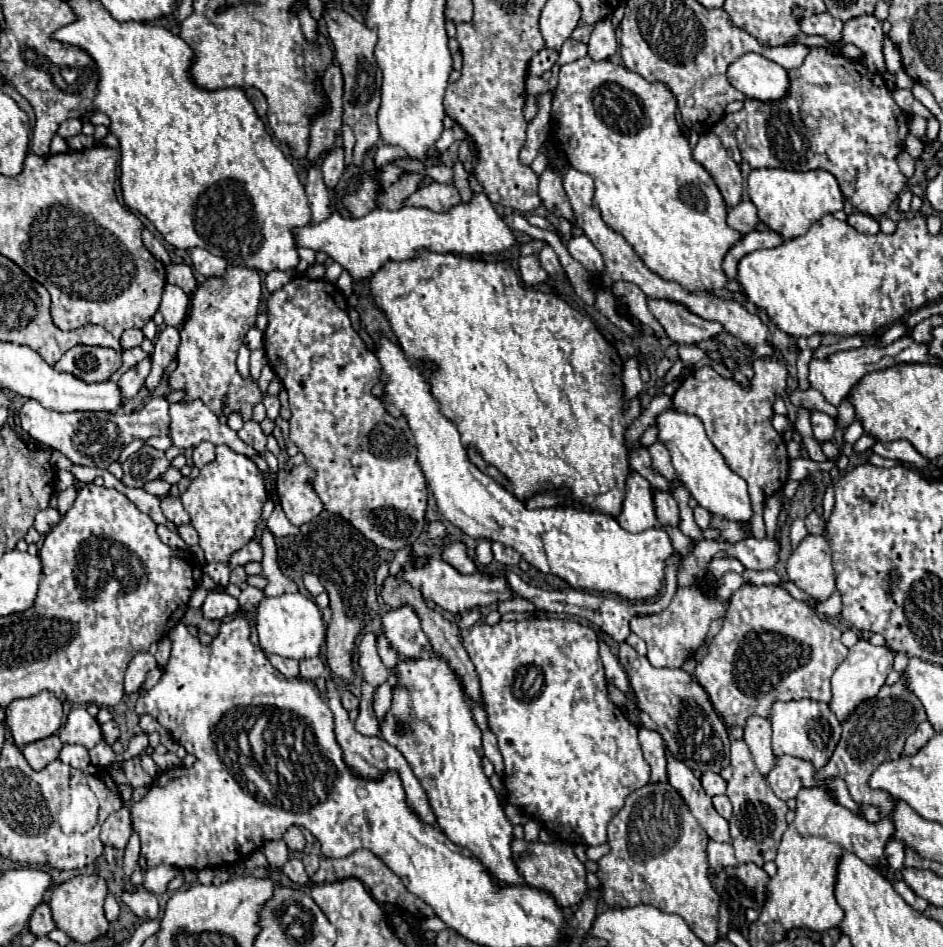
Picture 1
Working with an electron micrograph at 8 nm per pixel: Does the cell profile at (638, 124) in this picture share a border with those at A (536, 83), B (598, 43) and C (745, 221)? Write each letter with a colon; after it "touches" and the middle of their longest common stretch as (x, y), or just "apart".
A: touches (557, 84)
B: touches (596, 60)
C: touches (731, 226)

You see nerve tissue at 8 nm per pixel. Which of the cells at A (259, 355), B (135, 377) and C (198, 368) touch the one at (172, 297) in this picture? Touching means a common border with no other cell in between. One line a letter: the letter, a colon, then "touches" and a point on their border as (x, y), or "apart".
A: apart
B: apart
C: touches (187, 313)

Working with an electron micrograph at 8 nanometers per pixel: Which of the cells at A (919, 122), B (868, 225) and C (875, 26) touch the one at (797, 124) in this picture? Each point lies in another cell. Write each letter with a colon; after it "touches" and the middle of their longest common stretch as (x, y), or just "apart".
A: touches (908, 123)
B: touches (867, 214)
C: touches (868, 68)

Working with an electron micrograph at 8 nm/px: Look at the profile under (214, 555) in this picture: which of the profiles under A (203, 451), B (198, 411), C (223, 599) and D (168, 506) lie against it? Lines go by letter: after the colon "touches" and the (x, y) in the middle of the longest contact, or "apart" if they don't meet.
A: touches (212, 460)
B: touches (232, 449)
C: apart
D: touches (185, 510)

